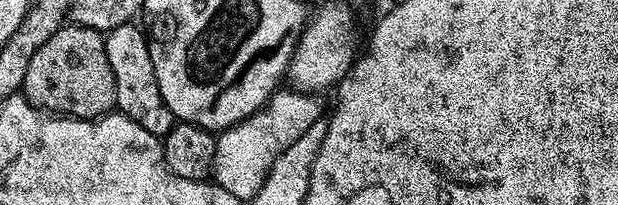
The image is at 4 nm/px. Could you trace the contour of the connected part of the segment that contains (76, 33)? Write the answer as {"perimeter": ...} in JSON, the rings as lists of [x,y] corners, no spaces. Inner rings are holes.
{"perimeter":[[[64,25],[33,53],[33,61],[25,69],[25,81],[21,93],[27,102],[48,113],[62,115],[73,119],[97,119],[100,115],[110,115],[116,110],[115,82],[113,69],[109,69],[109,57],[105,57],[104,32],[94,31],[88,27]]]}

